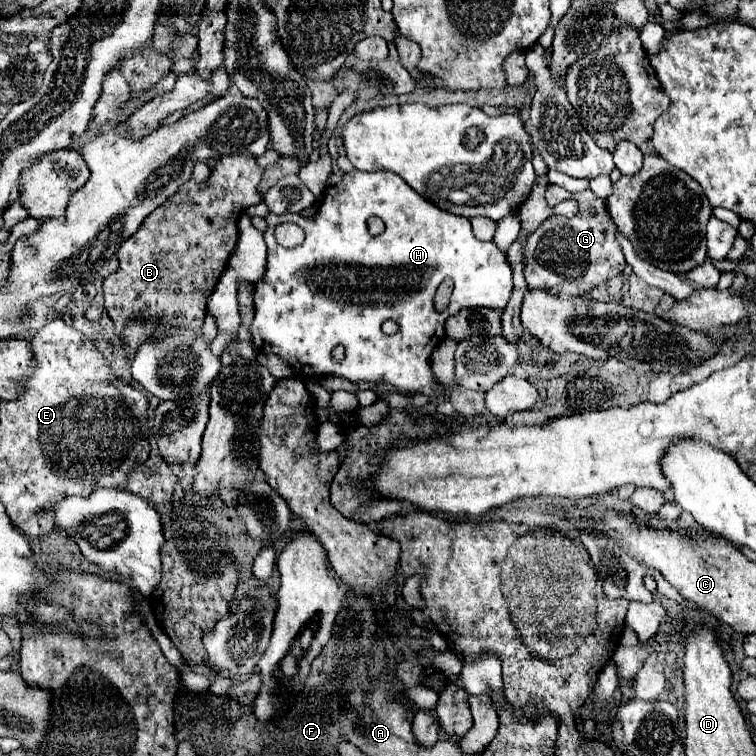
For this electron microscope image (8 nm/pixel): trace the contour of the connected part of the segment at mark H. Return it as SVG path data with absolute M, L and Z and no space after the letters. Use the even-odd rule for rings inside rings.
M353 170L345 174L341 182L327 188L327 198L315 218L305 220L299 214L269 214L267 224L267 270L265 278L255 282L255 318L249 332L253 336L253 346L259 352L283 358L299 378L333 374L347 378L353 384L383 380L397 386L401 392L421 392L429 396L437 382L431 370L431 352L445 336L445 320L463 308L487 306L503 310L513 290L511 268L493 242L477 240L471 232L471 222L465 216L455 216L433 206L393 172ZM369 216L383 218L385 230L379 236L367 232ZM281 222L297 222L305 230L303 246L283 248L277 244L273 232ZM445 278L451 278L455 286L449 306L443 312L437 312L433 298L437 286ZM389 318L399 324L395 336L381 332L381 324ZM337 344L345 346L345 358L341 362L333 362L331 358L331 350Z

